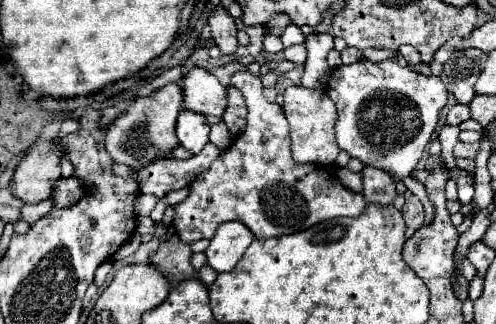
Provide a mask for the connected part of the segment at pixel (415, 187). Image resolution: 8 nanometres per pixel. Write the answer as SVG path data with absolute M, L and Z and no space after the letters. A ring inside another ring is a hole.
M401 178L403 180L403 184L407 186L407 190L411 192L411 194L415 194L417 198L419 198L419 202L423 204L423 208L425 208L425 222L431 222L433 220L433 202L429 200L429 196L427 196L427 192L425 192L425 186L421 184L421 182L417 182L415 178Z

